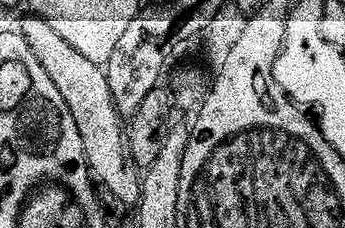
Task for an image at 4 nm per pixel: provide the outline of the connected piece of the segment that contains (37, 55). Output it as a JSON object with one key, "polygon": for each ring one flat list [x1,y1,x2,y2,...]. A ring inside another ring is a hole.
{"polygon":[[28,17,19,26,19,33,31,45,34,59,43,65,47,77,55,84,55,89,67,101,67,109,71,109,71,117,75,117,75,125,79,125,79,137,83,137,83,149,87,153,89,170,94,180,102,188,106,187,123,206,136,208,141,201,142,168,138,167,135,157,129,148,127,127,121,115,117,112,115,97,111,93,109,76,105,67,95,65,72,47,68,41,63,41,47,21,36,17]]}

